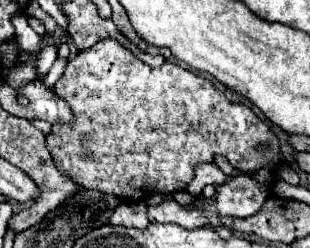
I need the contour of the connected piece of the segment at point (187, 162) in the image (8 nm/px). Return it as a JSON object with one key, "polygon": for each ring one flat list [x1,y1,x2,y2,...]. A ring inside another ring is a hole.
{"polygon":[[105,39,105,41,95,43,95,45,89,47,89,49,79,51,79,55,67,63,65,73,59,77,59,81,57,81,55,87,53,87,53,93,55,93,57,97,61,97,63,101,67,101,69,107,71,107,71,111,73,111,73,119,71,119,69,123,53,123,53,125,51,125,51,133,45,135,45,139,47,139,47,149,49,149,49,153,51,153,51,159,53,159,53,163,55,163,55,167,57,167,65,177,69,175,77,185,81,185,81,187,85,187,85,189,99,189,99,191,105,191,105,193,115,195,119,199,123,199,123,201,145,201,147,195,151,195,151,193,169,195,169,191,185,191,187,185,189,185,189,181,191,181,193,175,195,175,195,173,193,173,195,167,201,165,201,163,213,161,213,155,215,155,215,153,227,155,229,163,231,163,233,167,239,167,239,169,245,171,245,173,247,173,247,171,257,171,257,169,261,169,261,167,265,167,265,165,269,165,269,163,275,163,275,165,277,165,277,163,281,163,281,159,283,159,283,157,281,157,281,151,279,151,279,141,277,141,277,137,271,133,271,129,269,129,247,105,227,101,227,99,223,97,223,93,213,87,213,83,209,83,209,81,203,79,201,75,195,75,195,73,191,73,191,71,187,71,187,69,183,69,183,67,179,67,179,65,165,63,165,65,161,65,161,67,157,67,157,69,145,65,145,63,139,61,129,49,121,47,115,39],[263,143,269,145,267,151,261,149]]}

